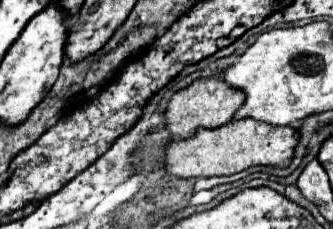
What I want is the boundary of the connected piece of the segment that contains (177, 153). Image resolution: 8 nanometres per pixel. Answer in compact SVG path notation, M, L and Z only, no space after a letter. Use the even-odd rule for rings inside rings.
M252 118L232 120L214 130L198 128L194 136L186 140L170 140L164 146L164 172L178 178L208 178L228 176L250 166L288 166L296 140L298 132L294 128L272 126Z

